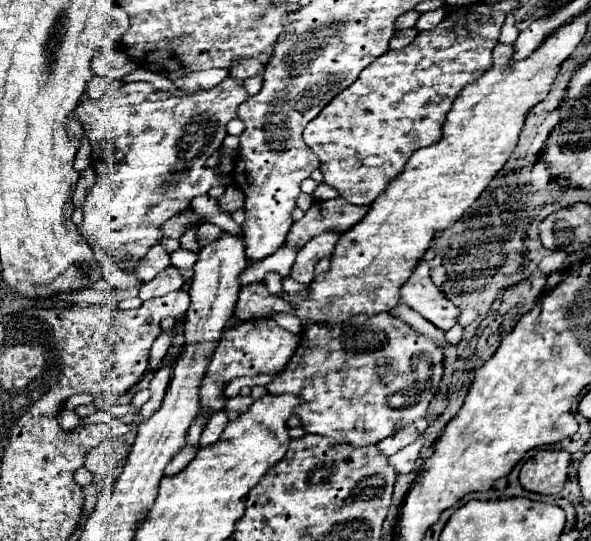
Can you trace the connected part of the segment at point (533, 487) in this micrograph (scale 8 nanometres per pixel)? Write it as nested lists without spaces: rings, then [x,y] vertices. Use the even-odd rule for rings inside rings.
[[[539,450],[521,466],[519,482],[525,490],[539,494],[557,494],[563,490],[571,454],[567,450]]]

